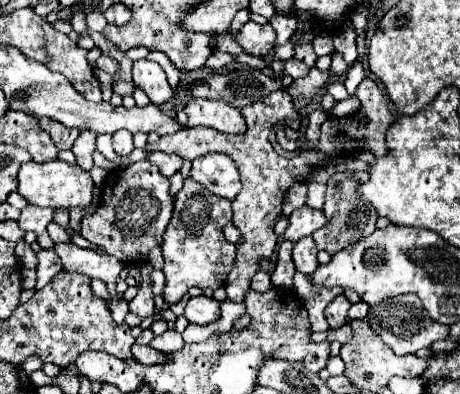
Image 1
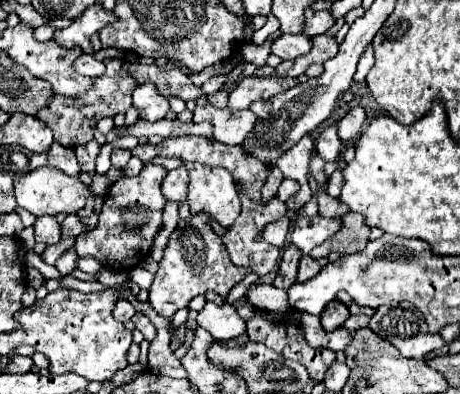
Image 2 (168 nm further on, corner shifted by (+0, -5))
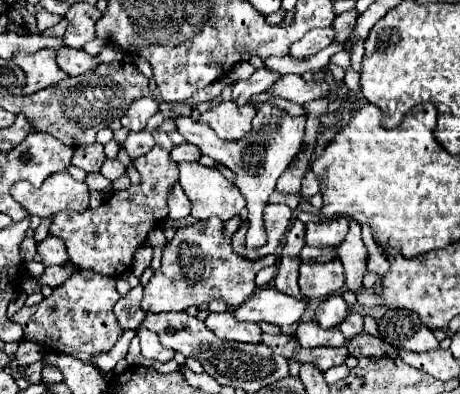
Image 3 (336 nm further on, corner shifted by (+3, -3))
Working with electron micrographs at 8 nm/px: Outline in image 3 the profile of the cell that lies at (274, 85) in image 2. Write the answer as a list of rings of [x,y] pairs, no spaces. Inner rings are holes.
[[[286,74],[282,76],[276,84],[272,84],[272,88],[268,88],[268,96],[276,96],[276,98],[284,98],[296,104],[306,104],[314,98],[322,98],[330,92],[330,86],[326,82],[316,84],[314,80],[304,82],[300,76],[296,74]]]

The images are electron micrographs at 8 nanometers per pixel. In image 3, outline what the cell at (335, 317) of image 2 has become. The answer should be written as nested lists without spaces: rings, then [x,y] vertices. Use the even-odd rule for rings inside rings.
[[[332,294],[320,302],[316,308],[316,322],[322,328],[334,328],[348,316],[348,304],[340,294]]]

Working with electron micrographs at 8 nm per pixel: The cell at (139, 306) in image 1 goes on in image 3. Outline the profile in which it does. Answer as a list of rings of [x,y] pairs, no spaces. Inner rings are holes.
[[[138,326],[136,336],[140,338],[140,348],[142,348],[144,358],[154,358],[160,362],[168,362],[174,358],[174,352],[160,344],[160,338],[156,336],[156,332],[146,332],[146,328]]]

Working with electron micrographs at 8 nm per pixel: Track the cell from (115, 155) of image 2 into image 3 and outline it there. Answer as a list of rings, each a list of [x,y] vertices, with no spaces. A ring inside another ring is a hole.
[[[106,158],[102,168],[100,168],[102,176],[106,176],[108,180],[116,180],[118,176],[124,174],[124,164],[118,158]]]

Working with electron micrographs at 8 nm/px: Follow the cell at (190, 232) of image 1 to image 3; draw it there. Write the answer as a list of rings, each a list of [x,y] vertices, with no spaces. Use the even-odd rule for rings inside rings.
[[[210,218],[202,220],[196,226],[186,226],[174,233],[164,231],[170,242],[164,246],[162,266],[154,272],[150,282],[144,288],[142,310],[150,312],[180,312],[188,306],[200,306],[202,302],[210,302],[220,298],[228,304],[230,310],[236,310],[248,296],[254,292],[254,276],[258,270],[268,268],[276,262],[276,256],[264,256],[258,260],[248,260],[232,252],[230,240],[224,238],[220,220]]]

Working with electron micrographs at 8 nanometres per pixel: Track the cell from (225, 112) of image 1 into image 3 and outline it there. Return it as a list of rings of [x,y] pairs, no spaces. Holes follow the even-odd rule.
[[[220,102],[212,110],[206,110],[200,120],[210,124],[222,140],[240,140],[248,130],[256,110],[252,104],[236,106],[232,102]]]

